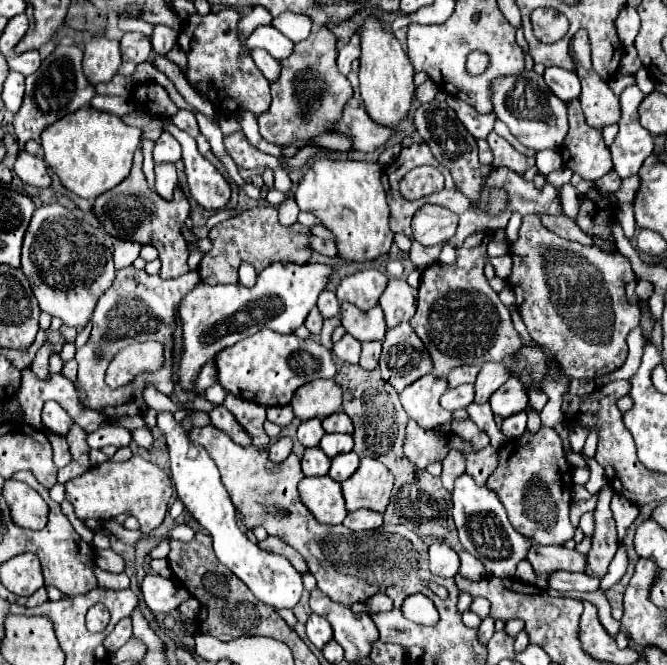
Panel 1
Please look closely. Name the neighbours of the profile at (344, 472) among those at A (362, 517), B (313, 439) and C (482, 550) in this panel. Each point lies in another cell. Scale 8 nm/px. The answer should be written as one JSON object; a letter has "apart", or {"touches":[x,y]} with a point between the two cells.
{"A":"apart","B":"apart","C":"apart"}

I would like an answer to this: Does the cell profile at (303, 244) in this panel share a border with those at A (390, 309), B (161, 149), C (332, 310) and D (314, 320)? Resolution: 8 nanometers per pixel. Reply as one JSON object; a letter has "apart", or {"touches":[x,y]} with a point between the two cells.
{"A":"apart","B":"apart","C":"apart","D":"apart"}

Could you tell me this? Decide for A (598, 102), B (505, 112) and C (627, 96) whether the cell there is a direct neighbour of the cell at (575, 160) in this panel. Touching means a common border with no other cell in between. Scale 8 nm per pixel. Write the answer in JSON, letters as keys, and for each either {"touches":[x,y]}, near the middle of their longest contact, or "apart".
{"A":{"touches":[585,117]},"B":{"touches":[568,126]},"C":{"touches":[611,158]}}

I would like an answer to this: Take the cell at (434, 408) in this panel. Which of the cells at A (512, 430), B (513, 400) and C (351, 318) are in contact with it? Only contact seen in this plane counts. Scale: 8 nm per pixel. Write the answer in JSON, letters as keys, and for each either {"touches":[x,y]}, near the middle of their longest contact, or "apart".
{"A":"apart","B":"apart","C":"apart"}

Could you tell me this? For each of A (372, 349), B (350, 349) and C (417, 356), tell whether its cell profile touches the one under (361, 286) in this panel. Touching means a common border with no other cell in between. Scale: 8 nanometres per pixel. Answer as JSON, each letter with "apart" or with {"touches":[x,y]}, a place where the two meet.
{"A":"apart","B":"apart","C":"apart"}

